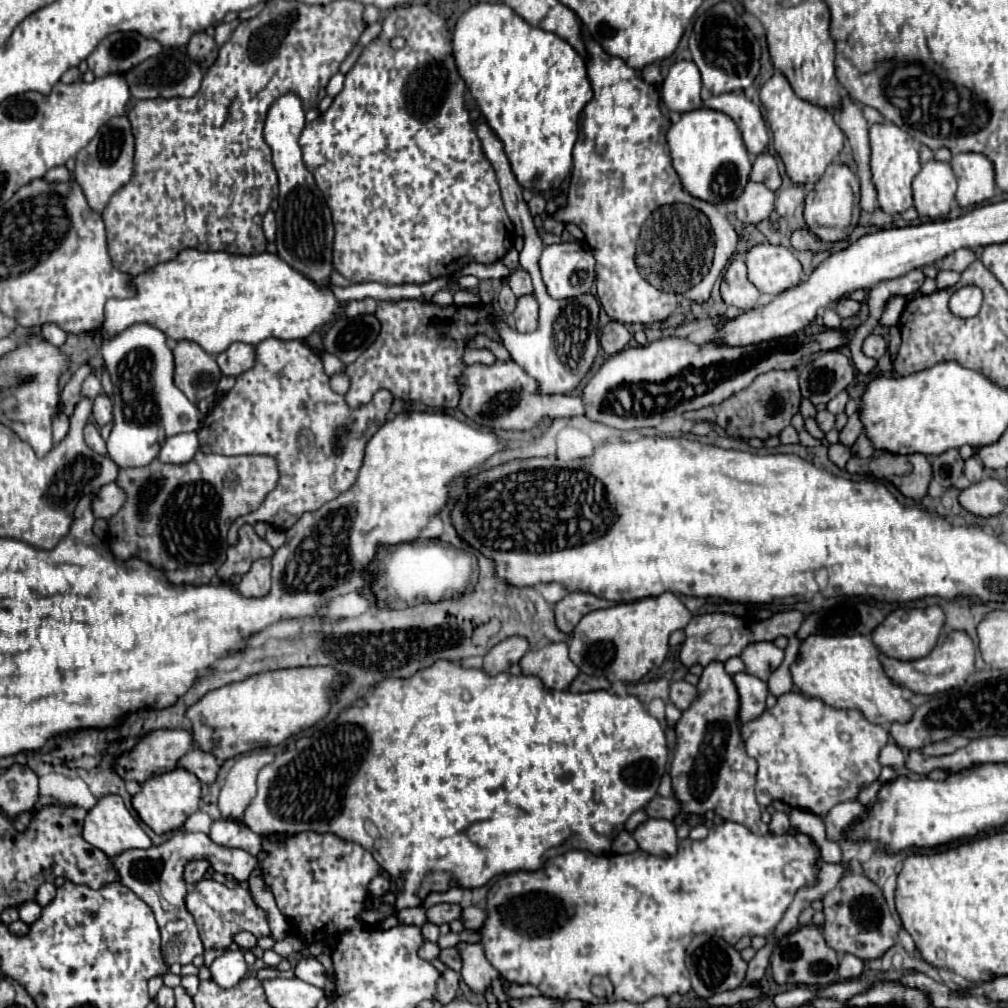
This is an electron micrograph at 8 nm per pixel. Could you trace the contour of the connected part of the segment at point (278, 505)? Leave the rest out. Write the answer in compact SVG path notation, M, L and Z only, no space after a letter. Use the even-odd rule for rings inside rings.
M268 338L254 346L256 362L254 366L236 378L236 386L214 406L214 410L204 418L202 428L198 430L200 450L214 452L224 456L238 454L268 454L278 460L280 480L278 486L266 496L264 504L246 516L240 516L232 522L228 532L228 544L234 546L238 542L238 530L244 524L266 522L274 528L288 530L298 522L304 512L314 512L326 502L338 498L344 490L348 490L362 466L364 446L372 438L372 434L386 422L386 414L392 406L392 394L388 390L378 390L370 404L352 410L348 408L342 394L336 394L330 388L330 378L322 368L320 356L304 342L304 340L278 340Z

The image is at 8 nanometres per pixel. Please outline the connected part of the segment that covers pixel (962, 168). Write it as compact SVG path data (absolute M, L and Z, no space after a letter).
M956 154L950 162L958 176L956 202L960 208L970 208L990 200L996 192L992 162L982 154Z

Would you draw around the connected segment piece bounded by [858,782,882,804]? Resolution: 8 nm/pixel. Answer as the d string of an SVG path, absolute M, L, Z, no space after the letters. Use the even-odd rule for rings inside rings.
M874 782L872 786L862 788L862 790L860 790L860 798L858 798L858 802L862 802L862 804L870 804L870 802L876 798L876 794L878 794L880 788L882 788L882 782Z

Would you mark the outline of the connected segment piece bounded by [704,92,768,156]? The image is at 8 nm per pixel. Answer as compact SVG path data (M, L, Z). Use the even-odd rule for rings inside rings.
M726 92L726 94L710 96L708 100L704 100L704 106L728 114L738 124L742 132L742 140L752 156L766 150L768 132L764 118L760 114L760 108L754 102L750 102L744 96L744 92Z

